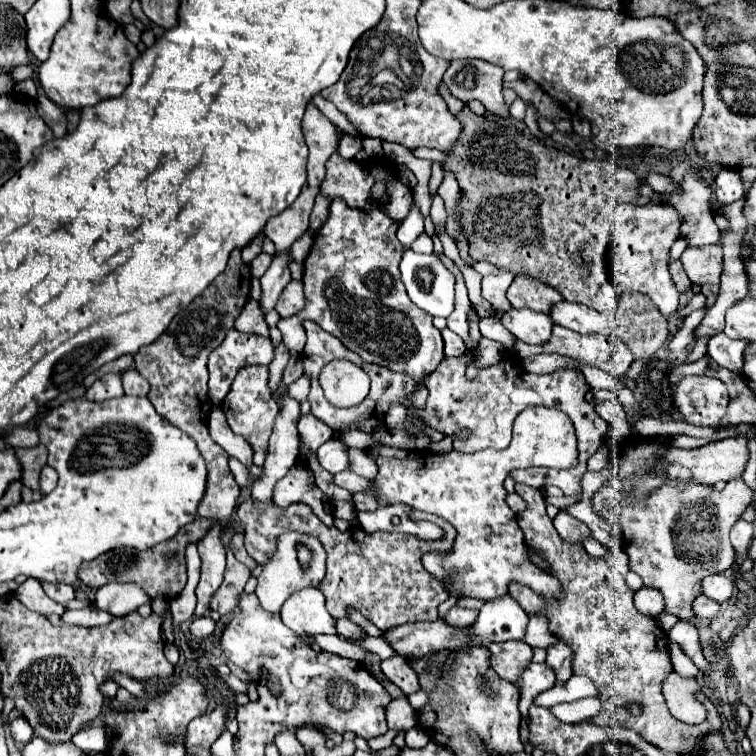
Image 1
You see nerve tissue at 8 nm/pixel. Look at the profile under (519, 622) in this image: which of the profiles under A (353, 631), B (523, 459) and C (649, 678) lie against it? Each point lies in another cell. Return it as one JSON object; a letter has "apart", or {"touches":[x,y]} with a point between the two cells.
{"A":"apart","B":{"touches":[497,597]},"C":{"touches":[519,604]}}

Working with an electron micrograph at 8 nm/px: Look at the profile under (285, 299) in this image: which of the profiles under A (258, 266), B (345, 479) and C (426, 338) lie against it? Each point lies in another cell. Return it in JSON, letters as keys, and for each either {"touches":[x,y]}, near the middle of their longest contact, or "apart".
{"A":"apart","B":"apart","C":{"touches":[304,302]}}

